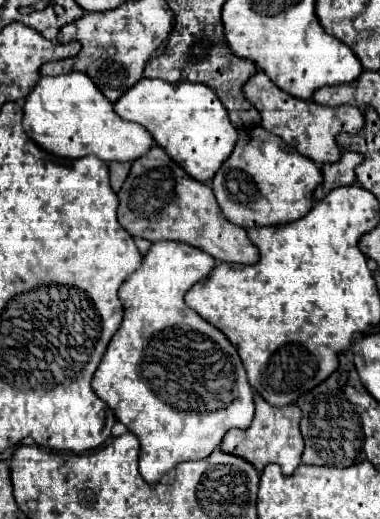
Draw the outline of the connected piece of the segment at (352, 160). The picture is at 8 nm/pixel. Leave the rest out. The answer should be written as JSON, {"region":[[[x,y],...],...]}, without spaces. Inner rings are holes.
{"region":[[[344,152],[342,158],[336,164],[326,164],[322,166],[322,176],[324,176],[324,189],[319,186],[314,191],[315,200],[322,200],[326,192],[338,188],[338,186],[352,186],[356,182],[354,168],[362,162],[362,154],[358,152]],[[326,190],[326,192],[324,191]]]}

